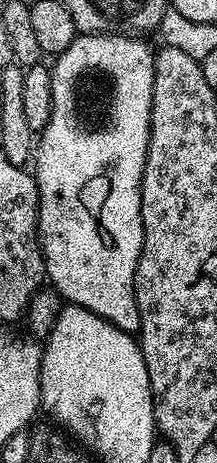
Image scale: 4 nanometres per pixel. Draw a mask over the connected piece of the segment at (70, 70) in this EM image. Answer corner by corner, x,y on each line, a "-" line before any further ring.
104,33
101,35
76,34
73,45
65,53
54,56
51,73
51,116
38,132
37,146
33,151
33,174
39,190
39,244
50,286
58,291
59,298
76,307
84,307
117,325
123,331
138,332
139,314
135,296
135,274
143,248
143,222
141,221
141,181
147,160
147,146
151,136
151,106
153,105
153,77
155,51
143,37

